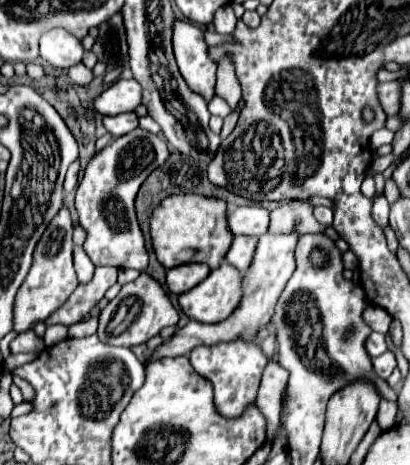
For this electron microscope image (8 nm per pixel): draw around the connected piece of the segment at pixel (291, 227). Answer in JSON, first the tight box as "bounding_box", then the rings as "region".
{"bounding_box":[269,199,325,235],"region":[[[293,199],[271,211],[269,231],[271,233],[297,231],[299,235],[305,235],[305,233],[321,233],[325,231],[325,227],[317,223],[317,219],[313,217],[313,205],[309,201]]]}

